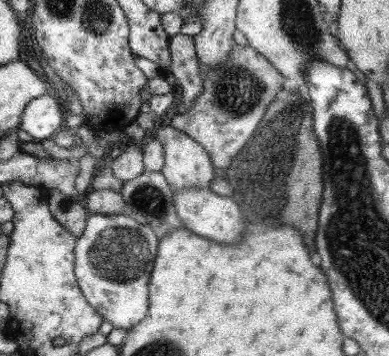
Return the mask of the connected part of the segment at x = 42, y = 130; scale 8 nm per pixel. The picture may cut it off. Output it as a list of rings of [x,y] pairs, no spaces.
[[[48,93],[32,99],[24,109],[20,129],[29,133],[34,141],[50,139],[59,128],[66,127],[63,121],[63,109],[61,108],[61,102]]]

